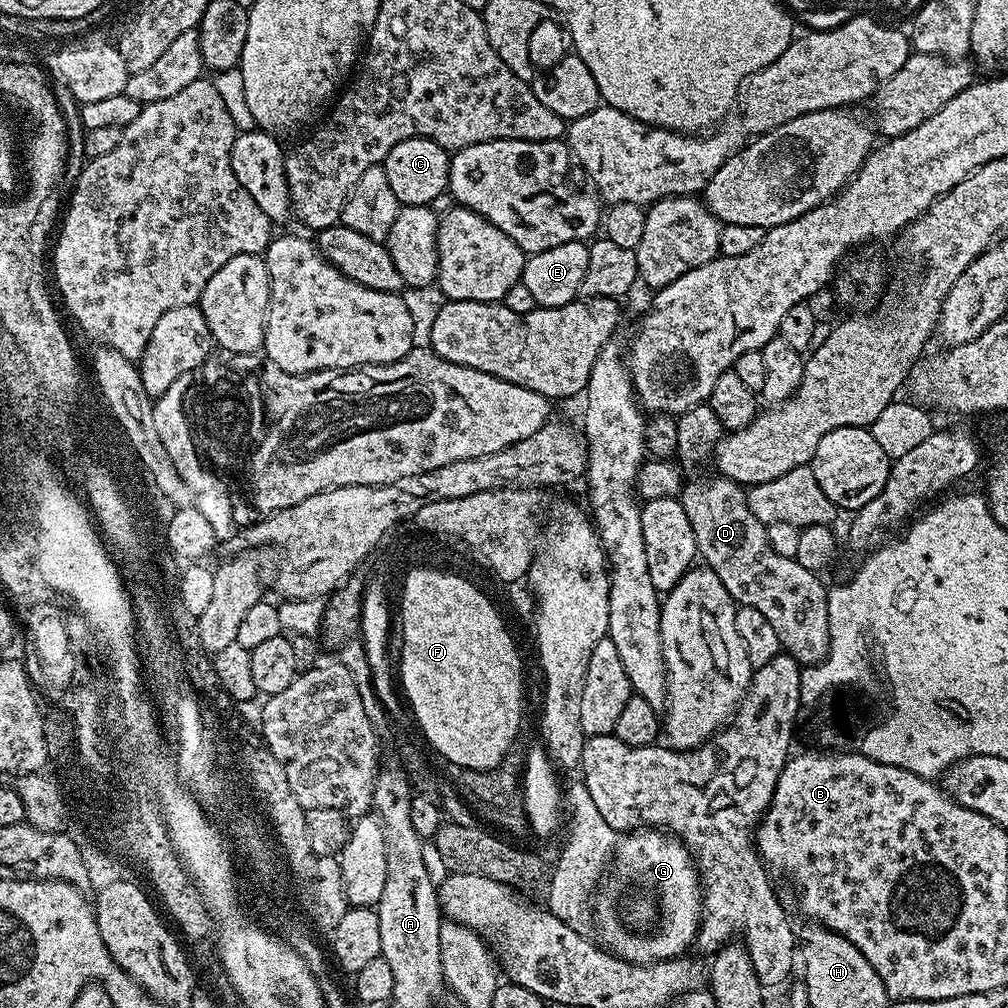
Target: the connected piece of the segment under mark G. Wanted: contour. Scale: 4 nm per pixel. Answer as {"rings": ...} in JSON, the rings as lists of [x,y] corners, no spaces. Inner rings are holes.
{"rings":[[[632,830],[625,838],[617,839],[616,848],[613,852],[610,863],[606,868],[606,875],[599,881],[594,892],[594,918],[596,914],[596,932],[599,943],[613,956],[620,960],[625,960],[631,964],[657,964],[659,960],[673,960],[675,956],[683,956],[689,951],[688,947],[693,947],[696,933],[700,931],[700,914],[702,911],[702,889],[700,887],[700,877],[696,871],[696,865],[688,852],[688,847],[679,838],[669,834],[664,830]]]}

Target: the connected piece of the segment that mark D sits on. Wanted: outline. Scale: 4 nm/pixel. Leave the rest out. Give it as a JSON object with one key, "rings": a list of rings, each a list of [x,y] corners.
{"rings":[[[719,474],[712,476],[696,476],[693,480],[683,481],[678,497],[682,510],[686,510],[686,518],[690,518],[690,527],[694,530],[694,542],[699,559],[718,578],[722,578],[722,586],[731,594],[732,599],[740,606],[754,606],[774,626],[778,633],[778,642],[787,655],[792,656],[801,666],[817,665],[828,654],[830,646],[830,614],[828,613],[828,588],[820,581],[815,572],[806,570],[806,566],[798,566],[796,559],[782,558],[782,554],[774,554],[774,546],[770,546],[770,538],[766,538],[766,525],[754,518],[748,509],[748,494],[741,485]]]}

